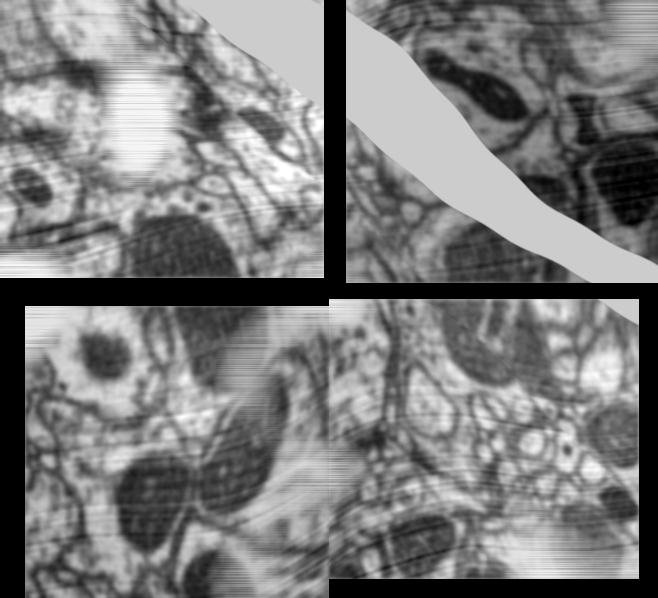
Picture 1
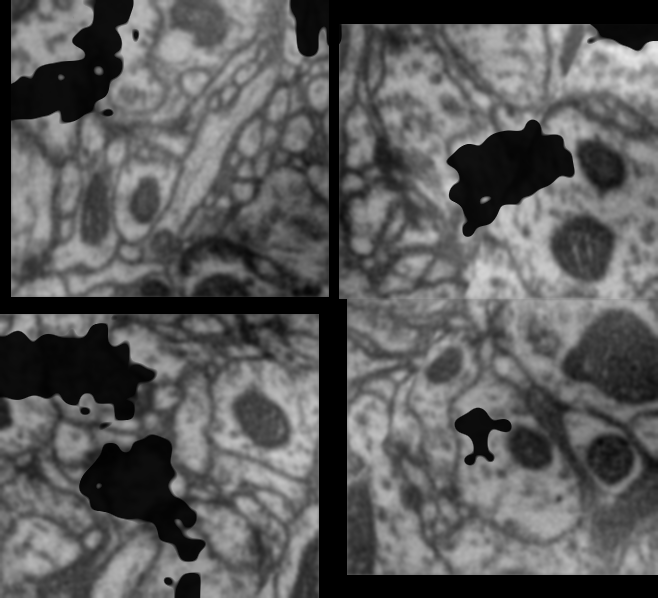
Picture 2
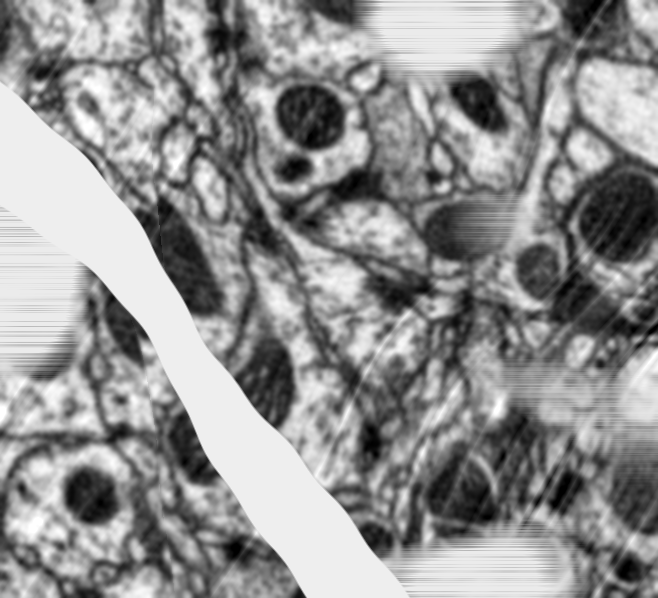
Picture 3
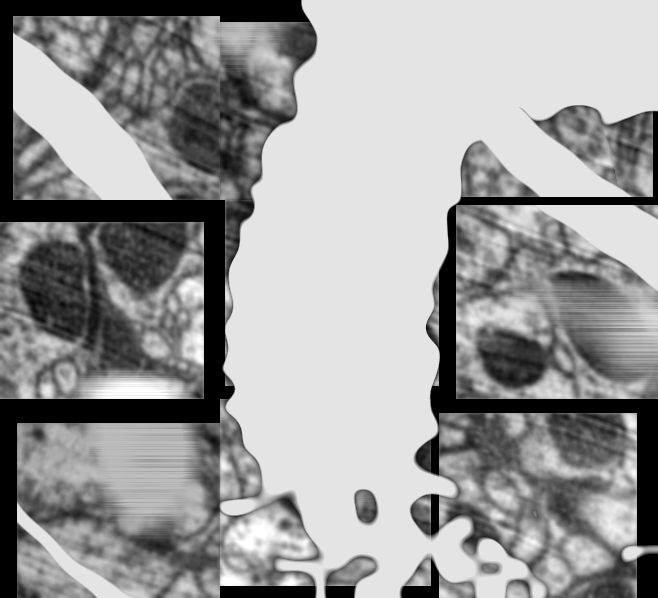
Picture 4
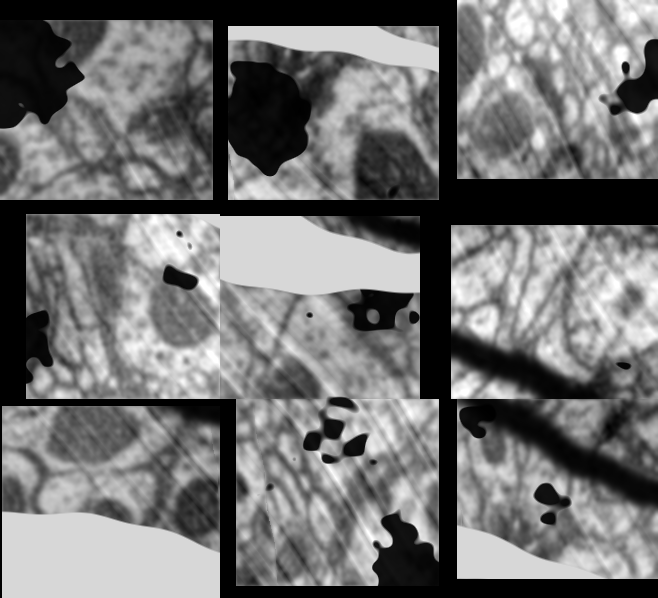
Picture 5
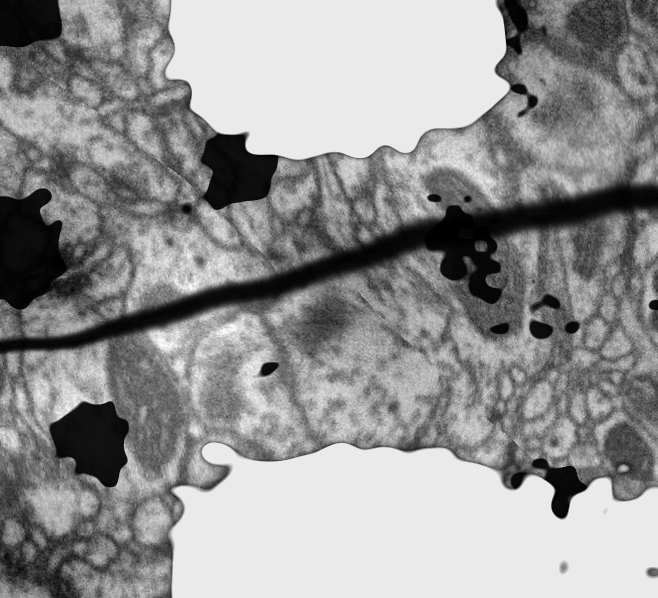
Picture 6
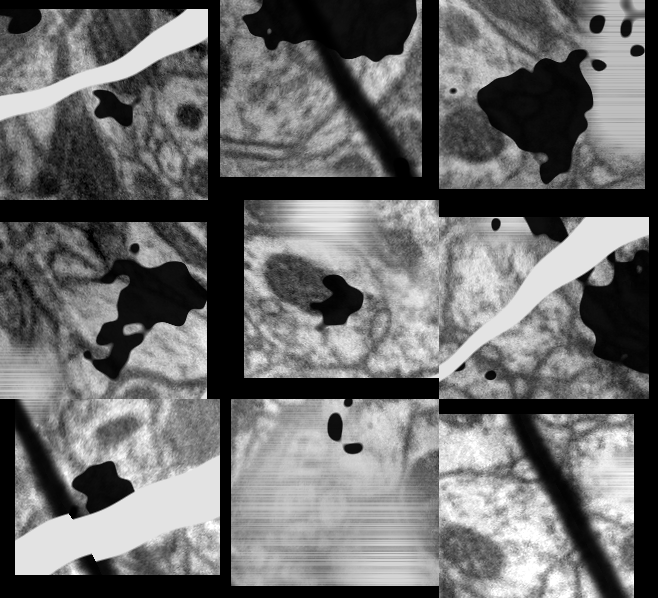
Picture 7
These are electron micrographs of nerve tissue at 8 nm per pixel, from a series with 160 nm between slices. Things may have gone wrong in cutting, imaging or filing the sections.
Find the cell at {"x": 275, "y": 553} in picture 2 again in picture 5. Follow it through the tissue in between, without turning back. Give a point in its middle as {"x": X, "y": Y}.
{"x": 465, "y": 387}

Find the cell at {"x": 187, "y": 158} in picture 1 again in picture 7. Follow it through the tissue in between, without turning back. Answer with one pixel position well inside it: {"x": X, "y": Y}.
{"x": 563, "y": 581}

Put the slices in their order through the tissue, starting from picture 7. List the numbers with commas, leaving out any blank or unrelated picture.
7, 3, 4, 1, 6, 5, 2

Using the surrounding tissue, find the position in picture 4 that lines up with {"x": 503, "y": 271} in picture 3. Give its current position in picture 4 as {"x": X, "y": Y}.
{"x": 17, "y": 290}

